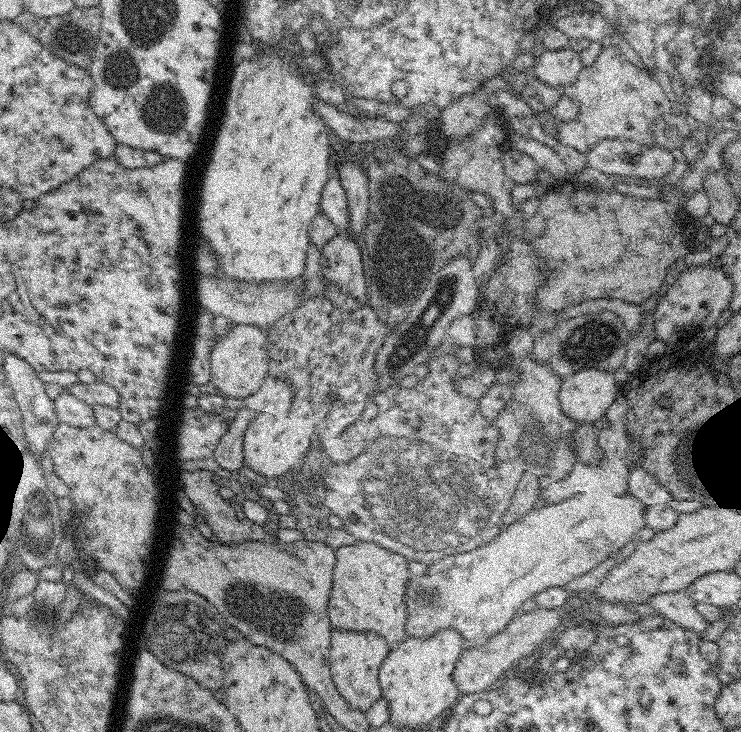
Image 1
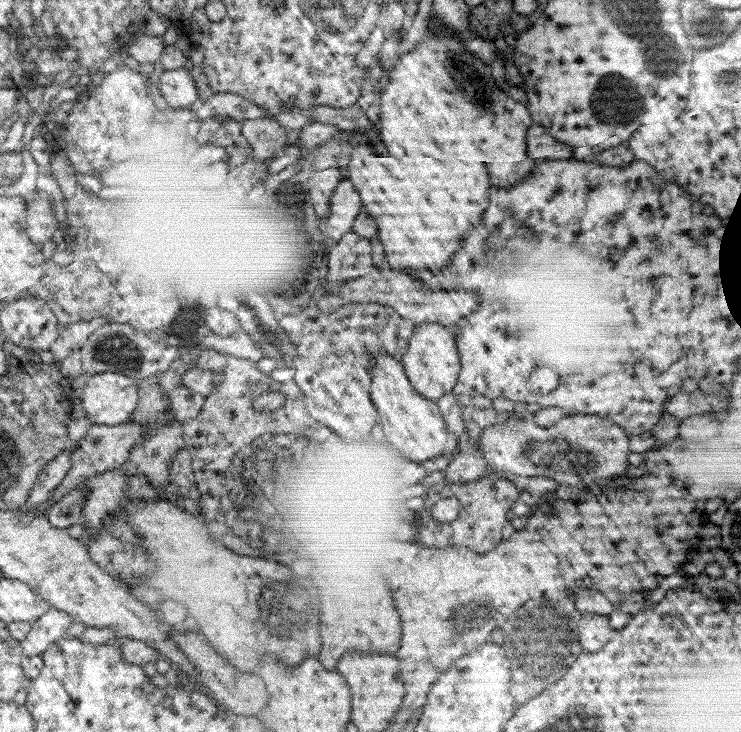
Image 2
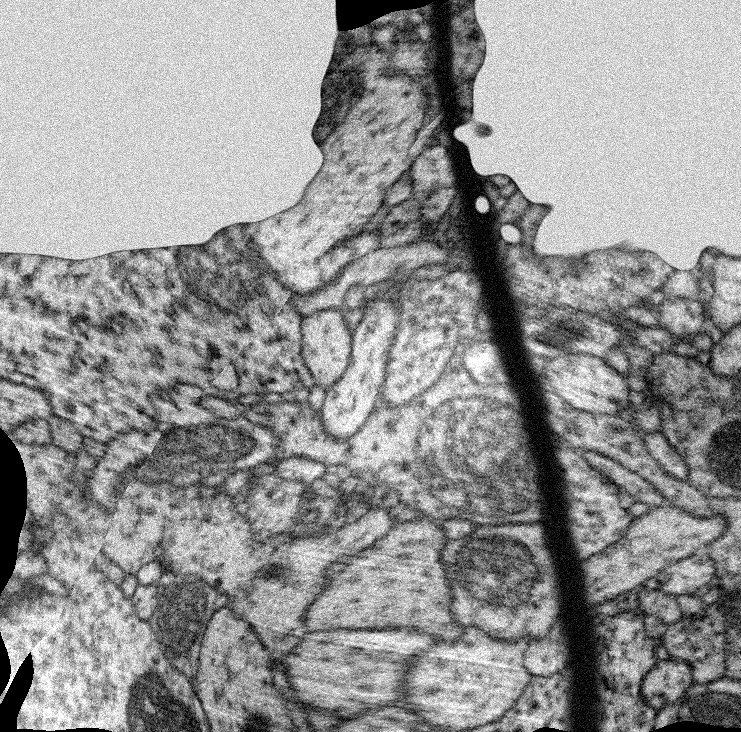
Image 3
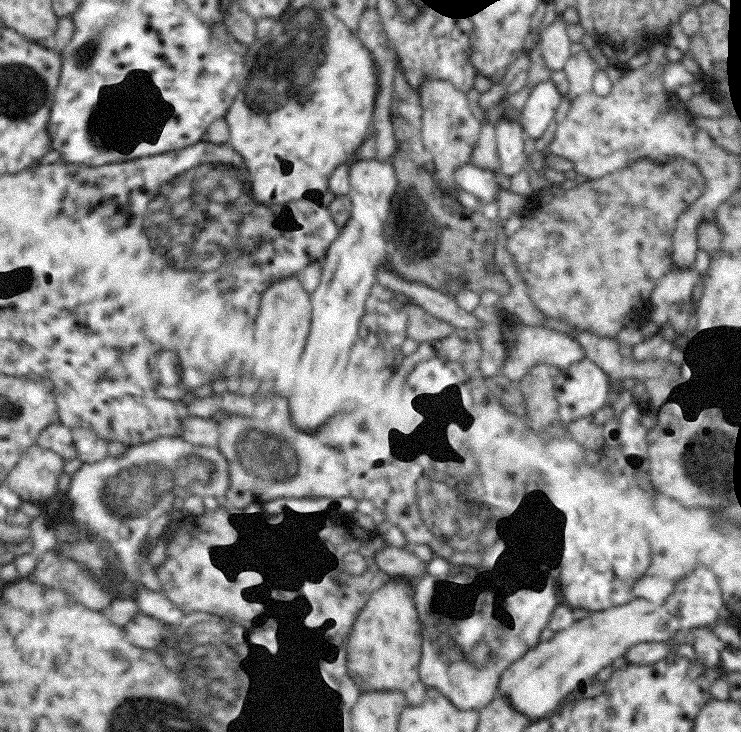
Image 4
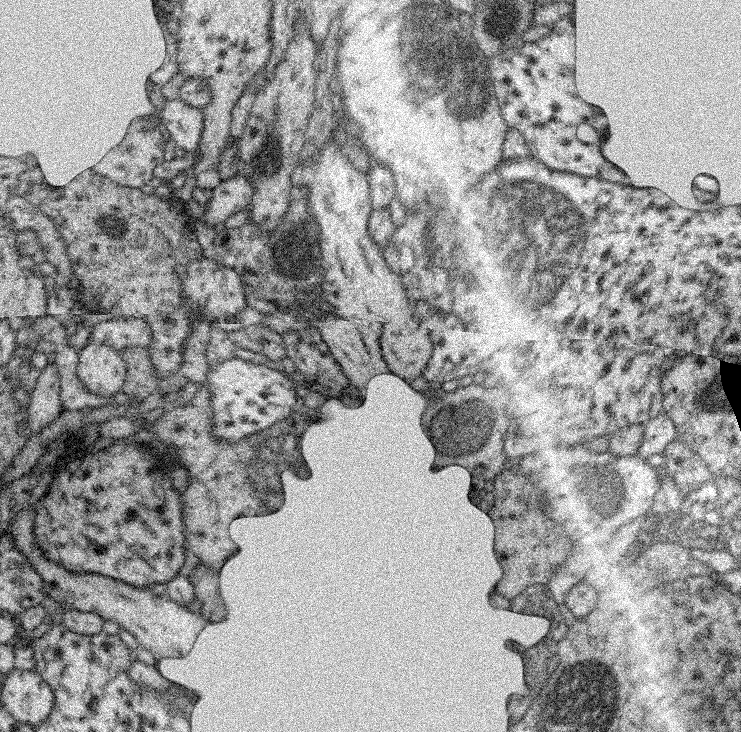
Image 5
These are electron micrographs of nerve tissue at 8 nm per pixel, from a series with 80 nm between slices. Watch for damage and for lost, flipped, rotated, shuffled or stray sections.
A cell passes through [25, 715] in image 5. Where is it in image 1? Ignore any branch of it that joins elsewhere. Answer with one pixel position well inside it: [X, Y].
[739, 700]

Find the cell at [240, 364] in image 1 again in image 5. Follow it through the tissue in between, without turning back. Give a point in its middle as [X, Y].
[405, 348]

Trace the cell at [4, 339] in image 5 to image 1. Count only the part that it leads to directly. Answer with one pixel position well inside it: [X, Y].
[738, 337]

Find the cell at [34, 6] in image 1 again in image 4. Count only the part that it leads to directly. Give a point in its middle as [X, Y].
[31, 12]

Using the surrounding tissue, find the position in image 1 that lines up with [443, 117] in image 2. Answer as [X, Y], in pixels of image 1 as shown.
[271, 122]

